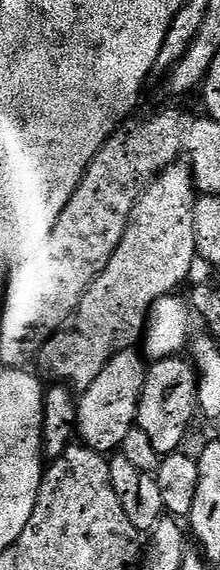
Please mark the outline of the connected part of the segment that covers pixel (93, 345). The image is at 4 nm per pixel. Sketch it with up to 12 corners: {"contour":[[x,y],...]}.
{"contour":[[163,171],[82,303],[60,378],[90,388],[196,264],[194,172]]}

